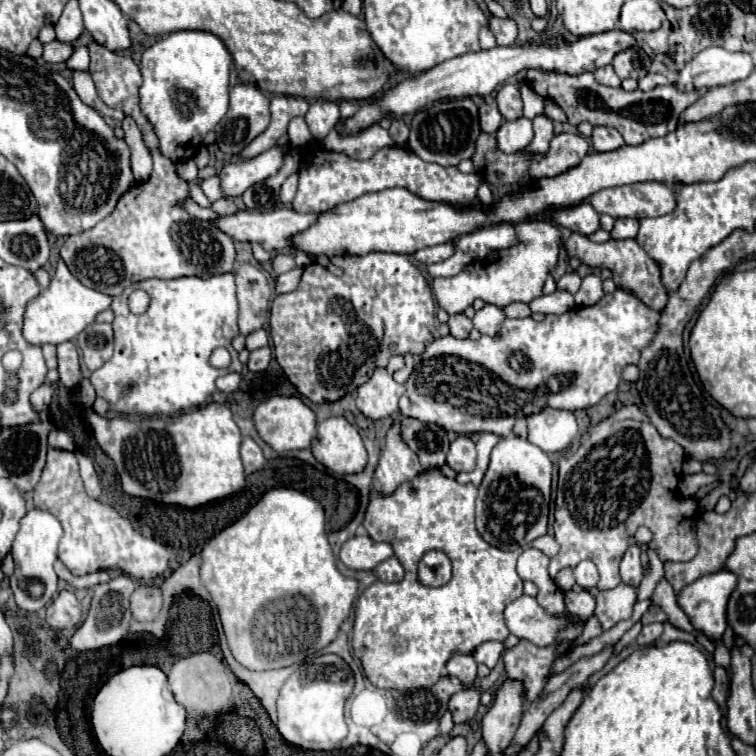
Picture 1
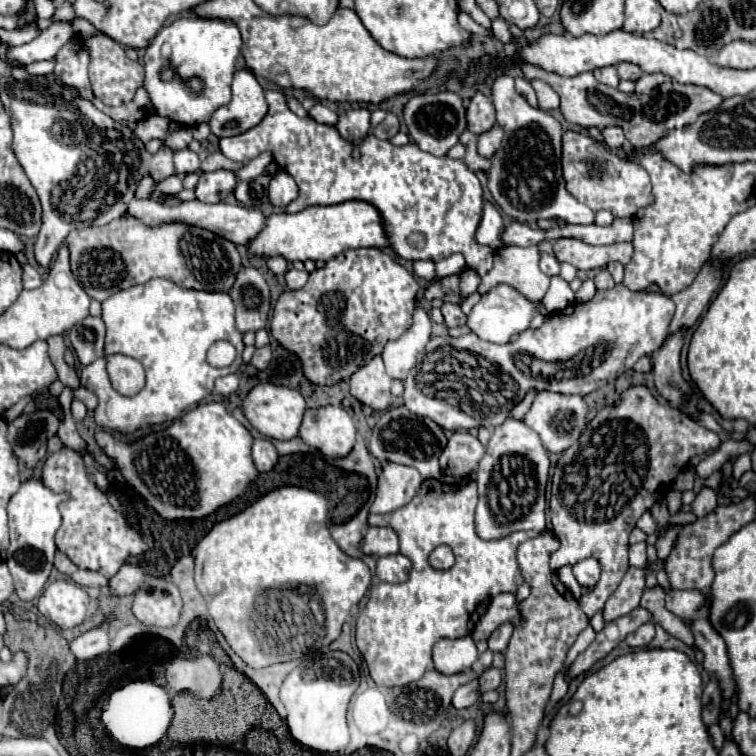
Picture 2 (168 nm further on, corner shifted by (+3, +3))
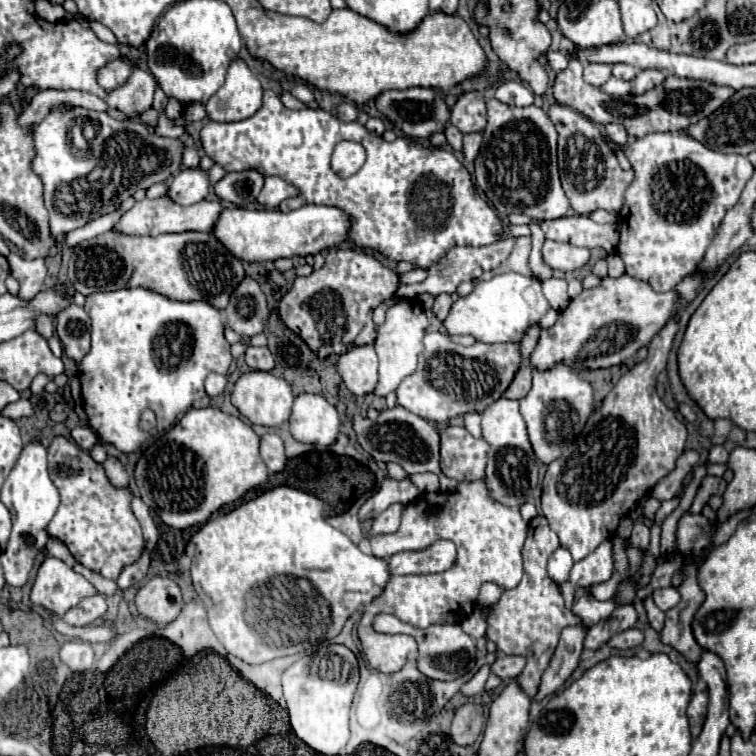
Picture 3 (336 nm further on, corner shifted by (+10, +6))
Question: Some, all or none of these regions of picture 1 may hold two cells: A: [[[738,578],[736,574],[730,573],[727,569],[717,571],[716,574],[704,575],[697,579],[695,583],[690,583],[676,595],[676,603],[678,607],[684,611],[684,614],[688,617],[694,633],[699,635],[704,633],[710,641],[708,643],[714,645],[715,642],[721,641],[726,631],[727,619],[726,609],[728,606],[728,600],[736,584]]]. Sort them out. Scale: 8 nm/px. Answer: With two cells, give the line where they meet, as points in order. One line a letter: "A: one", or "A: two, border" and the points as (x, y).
A: one

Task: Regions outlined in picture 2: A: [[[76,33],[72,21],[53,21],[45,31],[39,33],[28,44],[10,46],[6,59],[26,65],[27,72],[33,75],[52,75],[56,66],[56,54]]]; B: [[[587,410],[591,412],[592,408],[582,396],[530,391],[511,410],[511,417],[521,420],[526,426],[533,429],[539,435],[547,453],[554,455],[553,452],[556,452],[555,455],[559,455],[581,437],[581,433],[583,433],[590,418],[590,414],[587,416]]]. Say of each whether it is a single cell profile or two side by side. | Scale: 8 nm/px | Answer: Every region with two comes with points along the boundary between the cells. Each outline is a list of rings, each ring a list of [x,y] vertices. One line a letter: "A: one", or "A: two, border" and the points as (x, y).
A: two, border (54, 58), (51, 57), (26, 65)
B: two, border (536, 393), (530, 407), (522, 421)

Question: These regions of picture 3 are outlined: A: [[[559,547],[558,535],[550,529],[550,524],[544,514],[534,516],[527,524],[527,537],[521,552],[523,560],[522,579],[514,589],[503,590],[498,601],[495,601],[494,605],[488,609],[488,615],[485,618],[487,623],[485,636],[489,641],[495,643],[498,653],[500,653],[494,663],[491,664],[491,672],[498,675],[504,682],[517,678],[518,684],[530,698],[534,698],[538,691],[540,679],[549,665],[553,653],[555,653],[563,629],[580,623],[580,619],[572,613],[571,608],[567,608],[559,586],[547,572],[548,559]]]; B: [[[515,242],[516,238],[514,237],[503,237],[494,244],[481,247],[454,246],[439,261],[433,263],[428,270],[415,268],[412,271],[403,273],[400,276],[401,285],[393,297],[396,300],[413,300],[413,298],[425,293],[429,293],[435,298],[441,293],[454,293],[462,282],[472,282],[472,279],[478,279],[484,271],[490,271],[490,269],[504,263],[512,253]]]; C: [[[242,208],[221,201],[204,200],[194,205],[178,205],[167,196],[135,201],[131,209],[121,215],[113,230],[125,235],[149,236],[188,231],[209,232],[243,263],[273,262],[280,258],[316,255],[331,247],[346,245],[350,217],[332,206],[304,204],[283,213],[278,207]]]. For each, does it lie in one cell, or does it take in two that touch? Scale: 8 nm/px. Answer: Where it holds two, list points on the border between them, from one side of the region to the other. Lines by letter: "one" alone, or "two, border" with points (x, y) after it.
A: two, border (500, 654), (521, 654), (525, 658), (525, 664), (517, 678)
B: two, border (428, 270), (425, 277), (419, 282), (401, 284)
C: two, border (224, 204), (216, 217), (216, 222), (209, 231)

